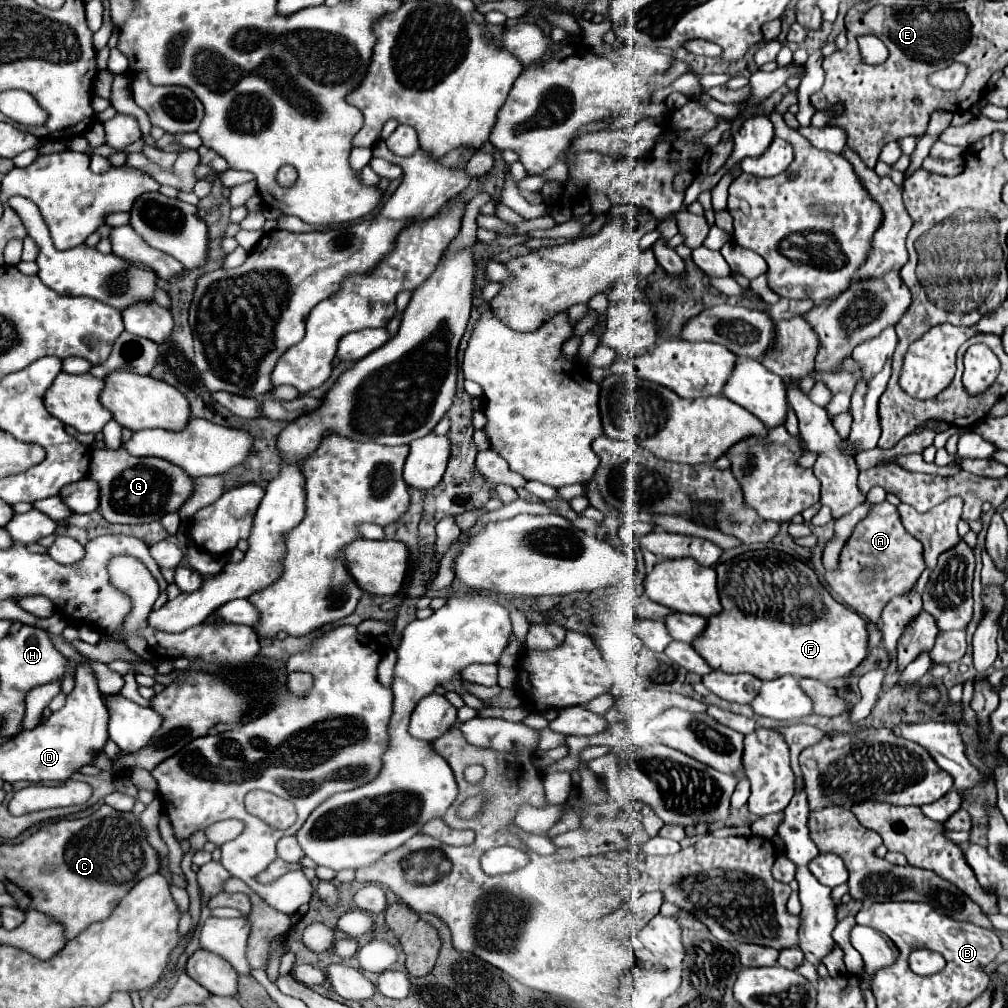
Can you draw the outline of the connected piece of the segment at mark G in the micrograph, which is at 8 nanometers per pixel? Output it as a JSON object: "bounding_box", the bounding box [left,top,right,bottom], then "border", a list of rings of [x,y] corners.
{"bounding_box":[88,449,194,521],"border":[[[124,449],[92,451],[88,477],[98,483],[102,517],[112,521],[158,521],[162,515],[178,511],[190,497],[194,481],[180,467],[156,457],[132,457]]]}

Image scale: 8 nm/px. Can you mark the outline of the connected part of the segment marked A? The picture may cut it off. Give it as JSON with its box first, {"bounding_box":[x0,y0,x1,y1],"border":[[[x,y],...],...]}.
{"bounding_box":[826,501,922,647],"border":[[[884,501],[880,505],[874,505],[872,513],[854,527],[854,533],[840,553],[838,571],[828,571],[826,581],[844,599],[846,605],[850,605],[862,617],[870,619],[868,645],[880,647],[882,631],[878,629],[878,621],[884,605],[898,595],[908,595],[918,583],[922,571],[922,543],[906,533],[900,523],[898,509]]]}

